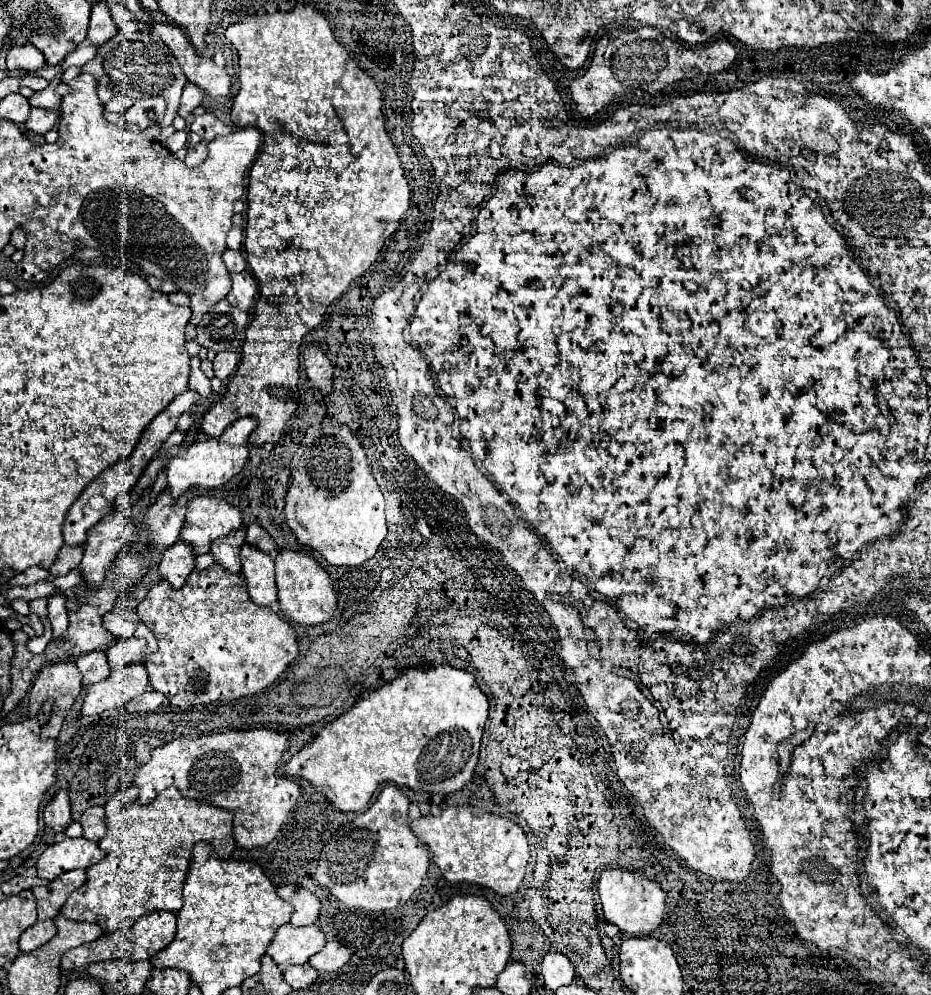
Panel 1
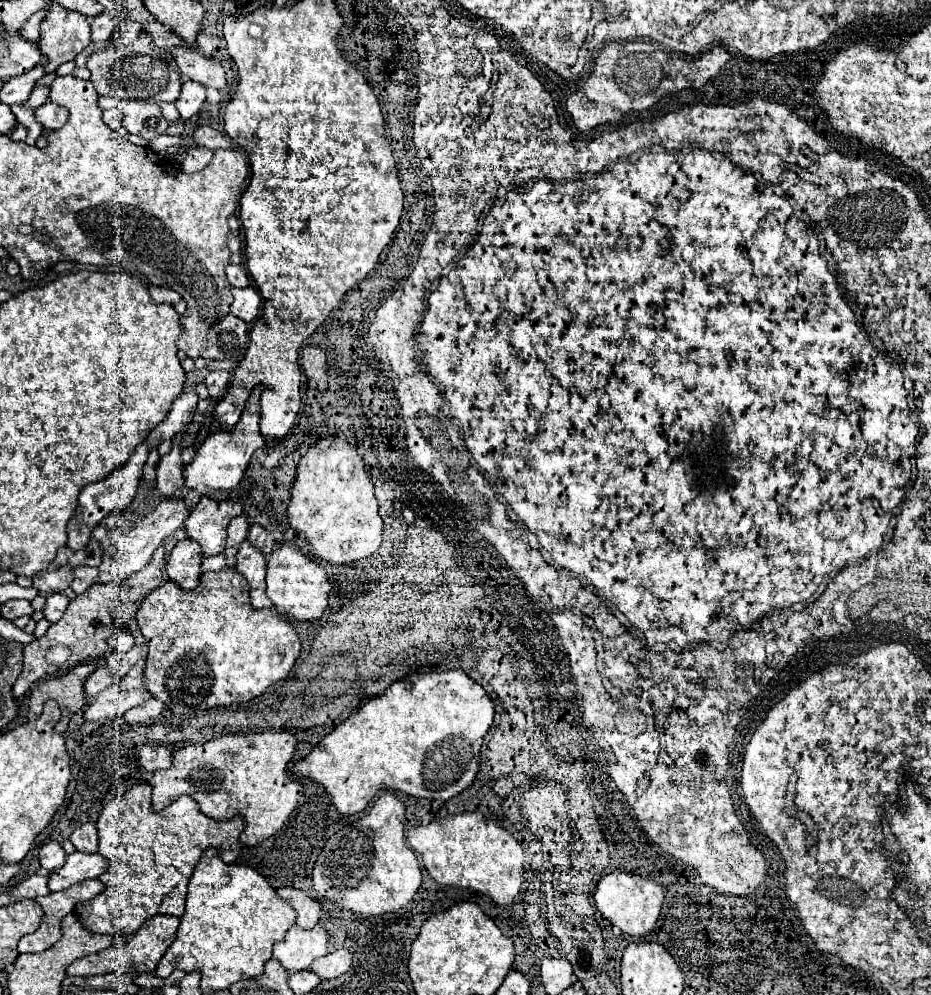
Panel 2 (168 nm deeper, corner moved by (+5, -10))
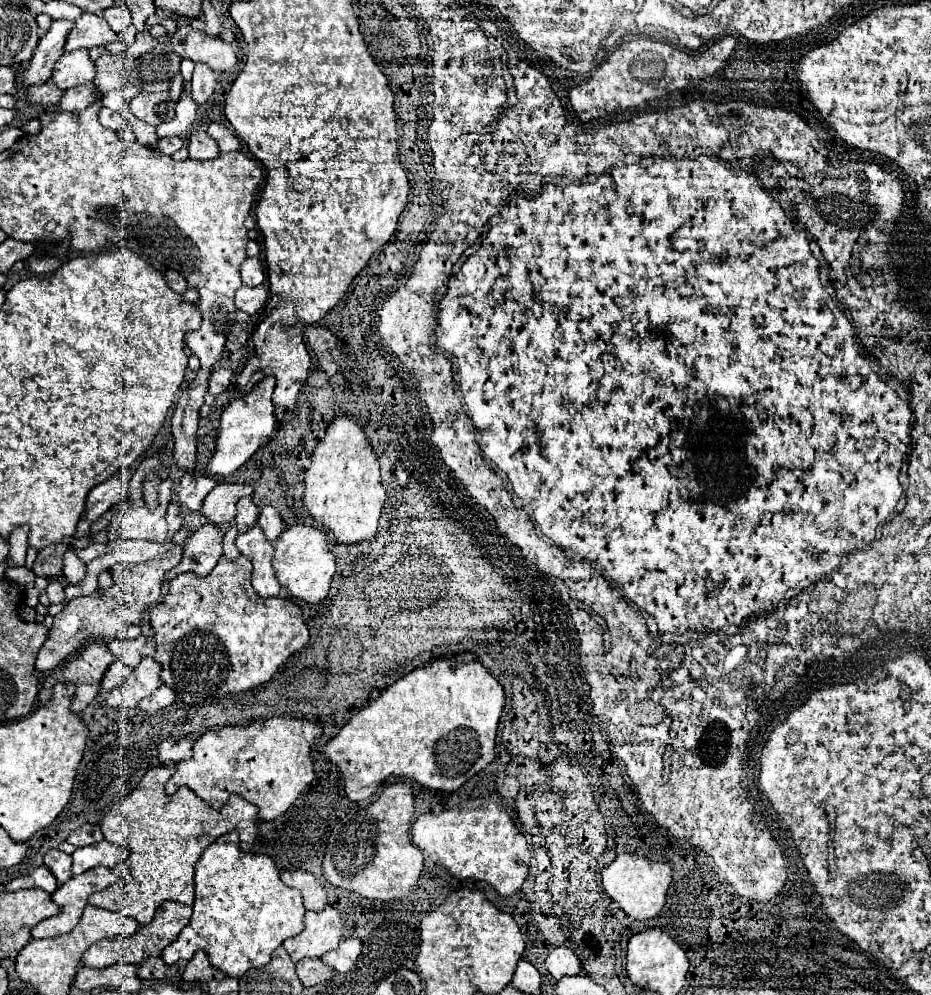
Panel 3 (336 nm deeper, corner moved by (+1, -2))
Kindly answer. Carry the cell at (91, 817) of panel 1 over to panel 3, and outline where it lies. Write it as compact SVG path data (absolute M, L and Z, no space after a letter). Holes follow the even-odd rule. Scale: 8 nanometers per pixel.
M84 824L68 836L68 842L78 846L78 848L80 846L90 846L90 844L100 842L100 840L104 840L104 836L100 832L100 826L96 826L96 824Z

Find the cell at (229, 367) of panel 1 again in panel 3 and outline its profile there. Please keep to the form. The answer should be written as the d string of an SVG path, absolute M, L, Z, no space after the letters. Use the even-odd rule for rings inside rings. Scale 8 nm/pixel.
M220 368L220 370L214 370L214 372L212 372L212 378L210 378L208 392L210 392L212 396L216 396L216 394L224 392L224 390L230 386L232 376L234 376L234 372L232 372L230 368Z

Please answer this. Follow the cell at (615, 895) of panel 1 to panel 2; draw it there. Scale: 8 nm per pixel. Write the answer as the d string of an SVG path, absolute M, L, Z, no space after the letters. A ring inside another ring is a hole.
M614 870L608 876L604 876L594 892L596 908L602 912L604 918L608 918L614 926L618 926L624 934L630 936L644 936L654 930L656 920L662 910L662 900L664 900L664 890L658 882L650 878L640 878L622 870Z

